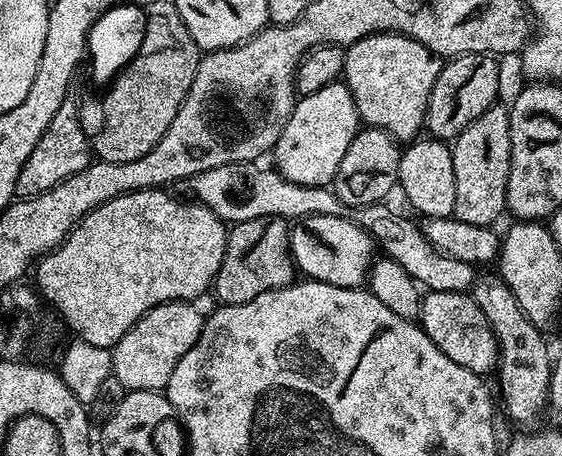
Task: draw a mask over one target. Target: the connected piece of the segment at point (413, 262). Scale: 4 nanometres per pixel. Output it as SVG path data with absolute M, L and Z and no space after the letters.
M384 202L374 204L362 204L351 207L350 217L354 224L358 224L372 238L373 243L382 249L383 257L394 260L410 272L412 279L425 291L441 290L442 292L467 291L474 282L474 266L463 263L462 260L452 259L443 254L423 234L421 227L410 219L403 218L396 210L391 210Z

